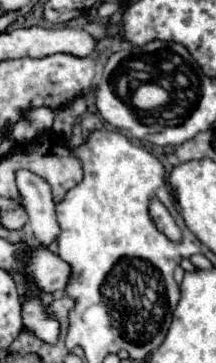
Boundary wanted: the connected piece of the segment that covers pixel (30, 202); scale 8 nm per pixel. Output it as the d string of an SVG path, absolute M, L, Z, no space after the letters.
M19 171L17 187L23 197L23 205L29 213L29 225L35 233L35 239L43 247L49 247L53 241L57 241L61 233L55 219L55 203L49 183L33 175L31 171Z

